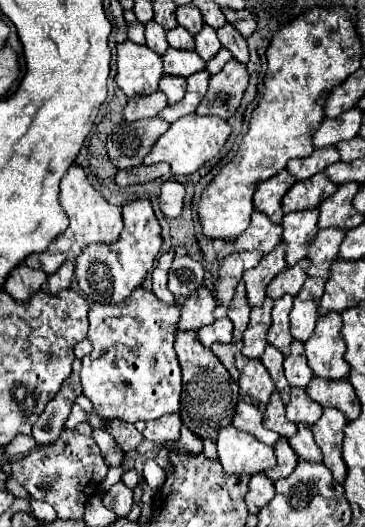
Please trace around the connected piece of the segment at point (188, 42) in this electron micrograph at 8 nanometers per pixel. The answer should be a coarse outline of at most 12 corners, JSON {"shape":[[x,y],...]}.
{"shape":[[176,27],[168,31],[168,43],[174,49],[194,51],[194,37]]}

